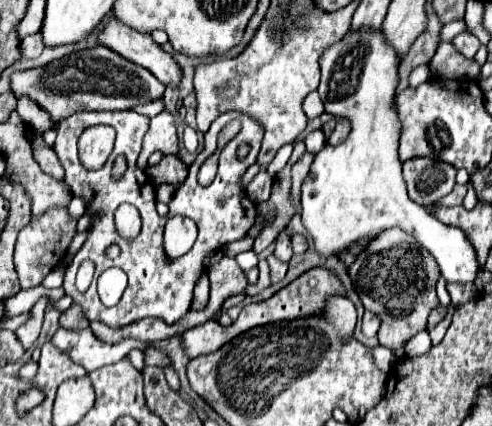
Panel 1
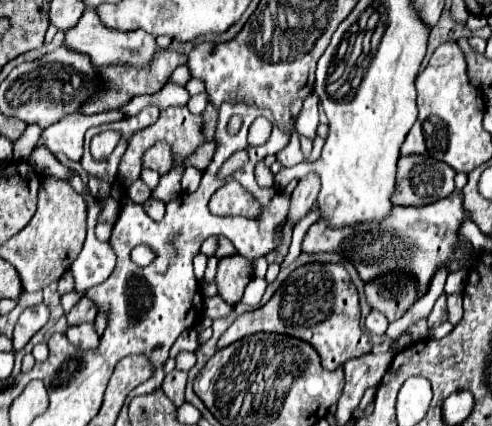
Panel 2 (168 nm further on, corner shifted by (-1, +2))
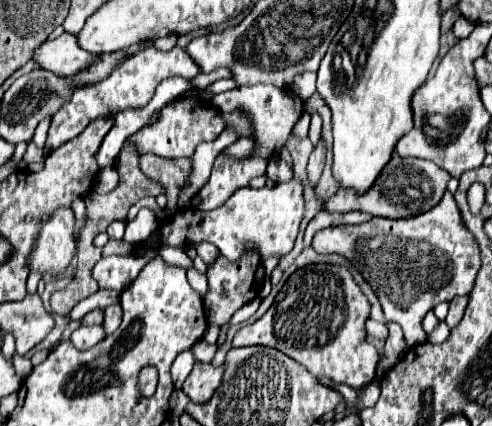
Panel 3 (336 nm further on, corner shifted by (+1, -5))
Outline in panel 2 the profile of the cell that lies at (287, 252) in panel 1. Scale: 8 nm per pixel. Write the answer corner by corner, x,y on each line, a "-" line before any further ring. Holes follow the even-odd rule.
310,174
306,178
302,178
298,182
298,186
294,188
292,192
292,198
290,198
290,212
288,212
288,222
292,222
292,226
302,220
302,216
306,216
312,206
314,206
314,200
320,192
320,184
318,184
318,176

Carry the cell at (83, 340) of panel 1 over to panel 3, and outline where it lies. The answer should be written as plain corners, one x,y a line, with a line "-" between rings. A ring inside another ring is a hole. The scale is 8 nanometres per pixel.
82,325
82,327
78,327
72,333
70,341
74,343
76,349
90,349
96,343
100,343
104,337
106,337
106,333
104,333
104,327
102,325
92,325
92,327
84,327

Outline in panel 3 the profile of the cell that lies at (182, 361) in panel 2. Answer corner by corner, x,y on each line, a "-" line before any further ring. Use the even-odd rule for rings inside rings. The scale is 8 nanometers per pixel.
196,363
192,373
182,385
182,391
190,397
192,403
208,403
208,399
216,393
216,389
222,383
224,365
214,367
212,363

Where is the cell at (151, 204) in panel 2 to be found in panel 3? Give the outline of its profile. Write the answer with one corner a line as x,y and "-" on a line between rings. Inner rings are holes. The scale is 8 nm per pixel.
142,209
140,215
136,215
134,221
126,223
126,233
124,233
124,241
132,243
144,243
144,239
158,227
154,215
150,215
150,209

